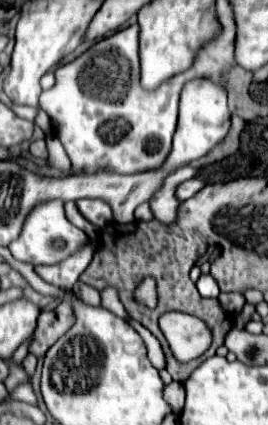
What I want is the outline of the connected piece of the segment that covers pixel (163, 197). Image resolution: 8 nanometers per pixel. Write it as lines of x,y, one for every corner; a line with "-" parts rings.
182,167
178,171
174,171
172,175
166,177
164,185
160,187
160,191
150,199
150,207
152,207
152,213
154,217
160,221
160,223
166,223
166,225
172,225
176,223
176,217
178,217
178,205
180,201
176,199
174,191
178,187
178,183
194,177
198,173
196,167

